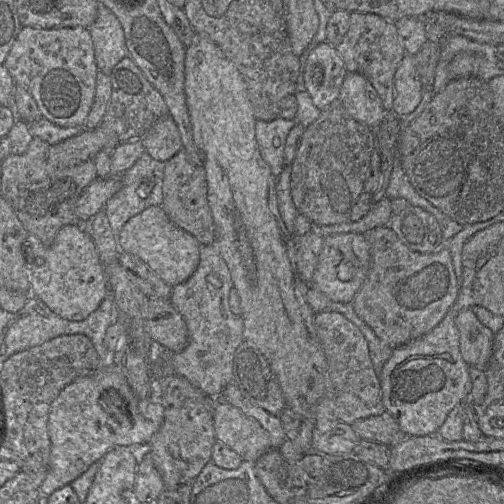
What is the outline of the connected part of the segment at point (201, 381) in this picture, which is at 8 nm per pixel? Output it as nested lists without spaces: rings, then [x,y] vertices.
[[[214,241],[211,245],[201,246],[199,264],[195,272],[186,281],[173,286],[171,290],[170,302],[185,321],[189,342],[182,351],[167,354],[166,365],[210,397],[219,397],[223,389],[234,382],[234,354],[244,341],[242,318],[234,315],[229,308],[229,293],[232,288],[230,271]]]

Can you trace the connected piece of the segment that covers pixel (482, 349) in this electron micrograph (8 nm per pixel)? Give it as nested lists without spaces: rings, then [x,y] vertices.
[[[471,308],[462,310],[456,317],[460,335],[460,353],[464,361],[479,370],[486,370],[492,354],[495,334],[483,325]]]

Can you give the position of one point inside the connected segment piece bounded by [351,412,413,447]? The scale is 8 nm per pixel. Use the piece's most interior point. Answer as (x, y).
(383, 429)

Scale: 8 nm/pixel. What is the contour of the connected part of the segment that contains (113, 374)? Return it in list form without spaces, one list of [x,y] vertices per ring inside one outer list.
[[[101,365],[95,372],[75,379],[64,387],[50,408],[48,434],[51,451],[40,493],[49,496],[70,484],[115,447],[145,451],[163,420],[164,407],[161,402],[139,398],[125,376],[114,366]]]

